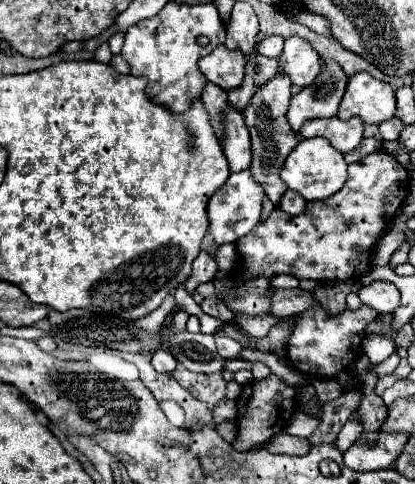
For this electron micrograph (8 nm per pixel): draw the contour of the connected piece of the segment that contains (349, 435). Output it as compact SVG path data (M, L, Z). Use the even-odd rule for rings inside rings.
M354 411L354 413L348 417L346 425L342 427L342 431L340 431L338 439L336 439L336 447L344 453L344 451L346 451L346 449L360 437L362 431L364 431L364 427L362 427L362 423L360 423L358 411Z

